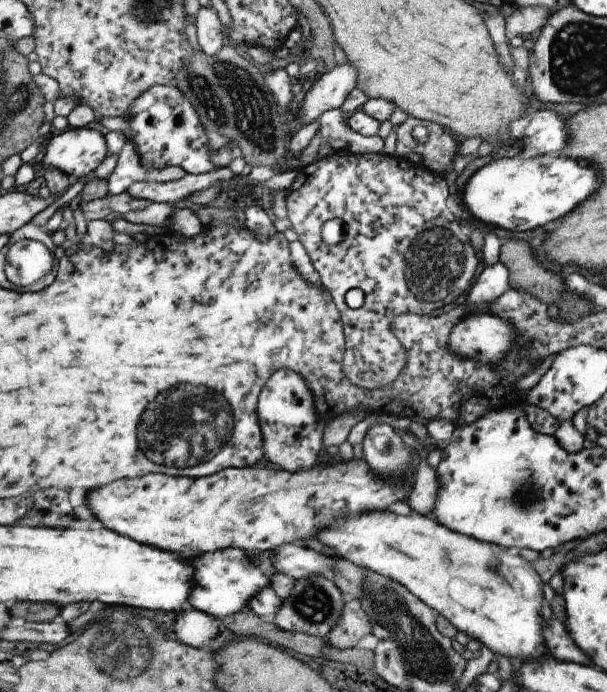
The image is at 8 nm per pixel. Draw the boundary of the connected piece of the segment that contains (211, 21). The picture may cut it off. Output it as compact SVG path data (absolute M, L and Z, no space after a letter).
M212 5L200 7L195 16L197 39L202 51L206 54L216 54L224 44L224 25Z

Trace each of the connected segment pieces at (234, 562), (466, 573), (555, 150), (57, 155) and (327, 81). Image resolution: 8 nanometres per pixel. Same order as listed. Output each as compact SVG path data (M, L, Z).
M224 549L213 553L201 554L201 557L194 557L193 589L189 594L187 604L195 609L207 612L217 619L223 619L229 614L246 608L250 597L253 597L259 590L266 588L270 581L273 581L273 574L278 573L274 568L273 551L260 553L260 562L252 564L250 556L252 552L242 549Z
M389 510L346 516L321 530L317 539L359 567L372 569L404 585L425 605L447 618L460 632L479 640L482 646L486 644L494 654L508 658L520 656L522 662L535 661L538 656L546 654L543 637L545 620L541 616L543 580L530 562L520 555L512 556L504 547L450 530L435 518L416 512L410 516L397 515Z
M549 110L536 111L528 126L524 128L521 143L521 152L525 147L534 148L540 155L558 154L567 143L566 120Z
M72 127L49 140L42 150L40 164L45 169L61 170L64 174L78 180L93 173L104 162L106 152L108 152L106 140L100 131L87 127Z
M350 62L334 67L306 91L305 99L296 117L297 121L301 126L305 126L319 120L320 115L326 111L339 109L356 85L357 72Z

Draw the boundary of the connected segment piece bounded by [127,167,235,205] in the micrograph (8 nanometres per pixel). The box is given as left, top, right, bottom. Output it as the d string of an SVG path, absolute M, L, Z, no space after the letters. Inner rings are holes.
M222 167L199 175L186 174L178 181L165 183L159 182L137 182L128 187L129 195L141 198L153 203L170 203L175 205L190 194L209 189L220 182L228 182L234 178L234 173L229 167Z

